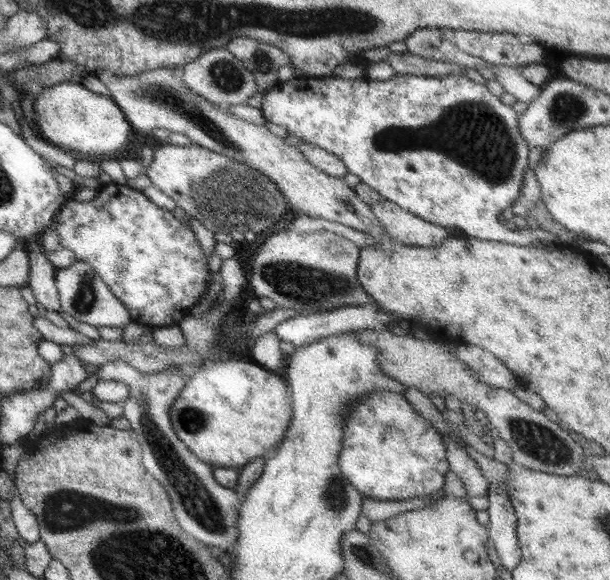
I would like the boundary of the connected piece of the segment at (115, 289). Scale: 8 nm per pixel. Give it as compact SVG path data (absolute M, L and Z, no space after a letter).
M125 184L102 185L97 197L91 201L68 198L51 227L61 238L61 247L70 249L79 261L93 267L115 297L123 302L135 323L153 328L178 326L206 291L210 265L194 231L179 221L173 212L153 204L143 192Z

